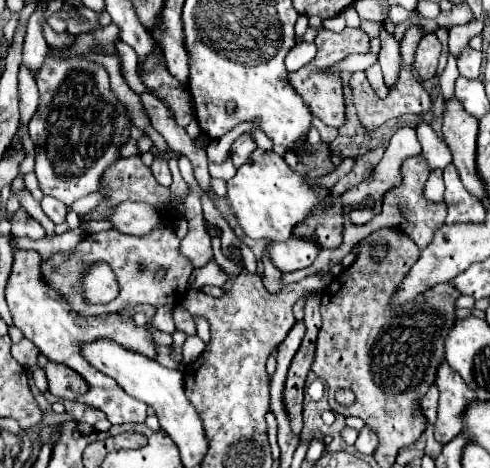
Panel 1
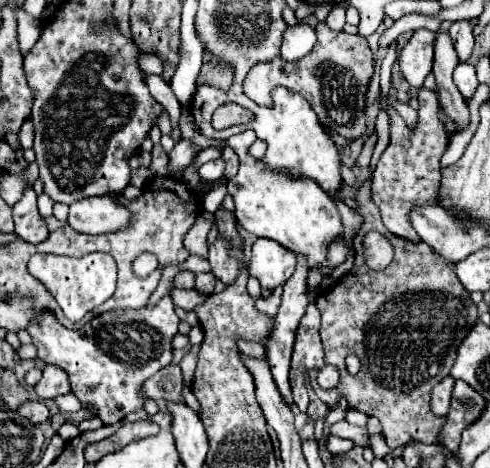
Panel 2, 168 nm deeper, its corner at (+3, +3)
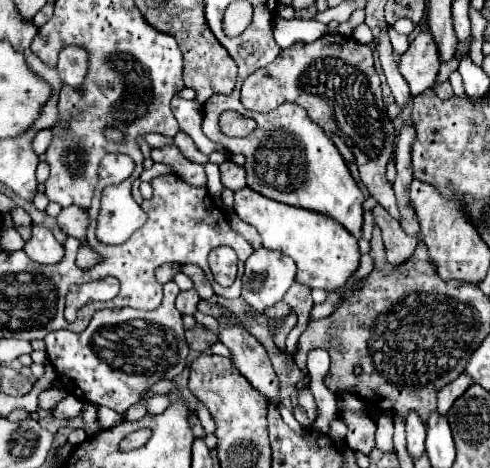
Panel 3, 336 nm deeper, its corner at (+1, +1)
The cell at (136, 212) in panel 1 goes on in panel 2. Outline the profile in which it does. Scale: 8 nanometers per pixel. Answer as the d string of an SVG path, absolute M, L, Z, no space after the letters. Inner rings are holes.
M94 196L70 204L68 224L80 234L104 234L126 228L130 214L112 196Z

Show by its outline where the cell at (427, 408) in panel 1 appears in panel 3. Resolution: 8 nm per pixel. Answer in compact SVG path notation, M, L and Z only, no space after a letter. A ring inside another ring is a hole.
M460 374L454 382L450 382L446 388L442 388L438 392L438 412L440 414L446 414L450 410L450 406L454 404L454 400L472 384L474 380L468 376L468 374Z

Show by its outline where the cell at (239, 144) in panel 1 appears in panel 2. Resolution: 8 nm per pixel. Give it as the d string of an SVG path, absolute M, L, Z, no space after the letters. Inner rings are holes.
M224 148L224 150L222 150L222 160L224 160L224 164L226 164L224 176L226 176L226 178L236 176L236 172L238 172L238 156L236 156L236 152L234 152L232 148Z

